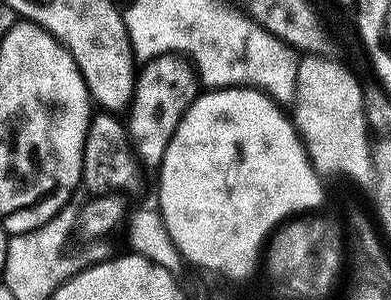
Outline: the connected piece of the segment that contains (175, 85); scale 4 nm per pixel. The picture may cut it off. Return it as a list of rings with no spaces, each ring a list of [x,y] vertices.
[[[178,54],[158,56],[139,68],[136,88],[126,108],[126,130],[134,155],[143,166],[145,163],[152,169],[159,168],[182,117],[197,94],[197,73],[192,63]]]

